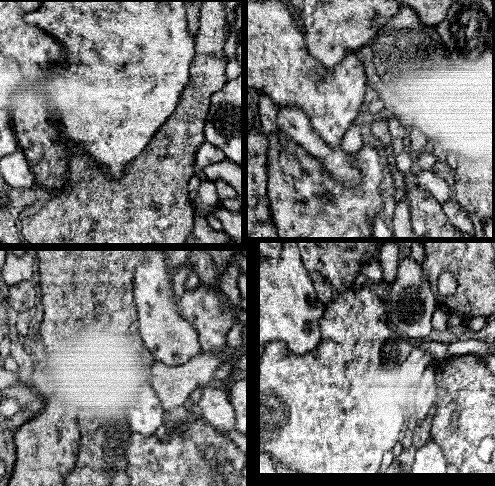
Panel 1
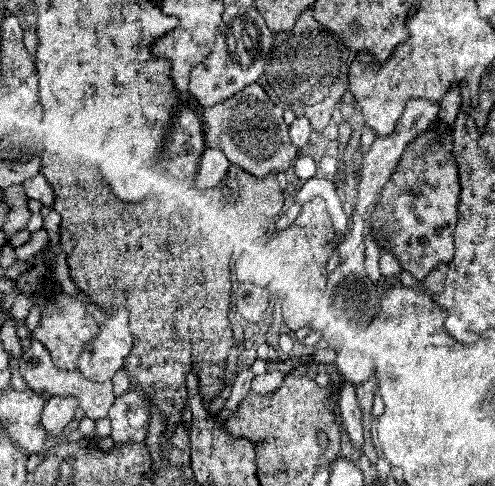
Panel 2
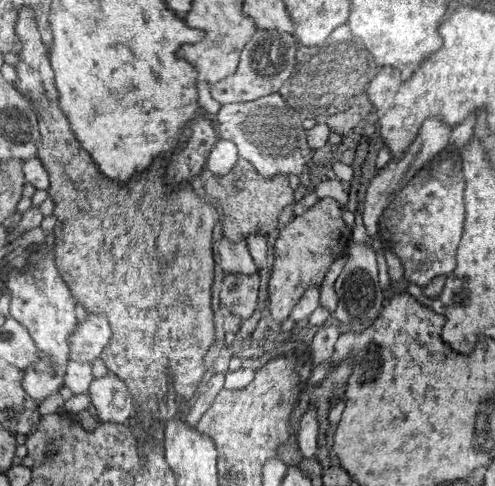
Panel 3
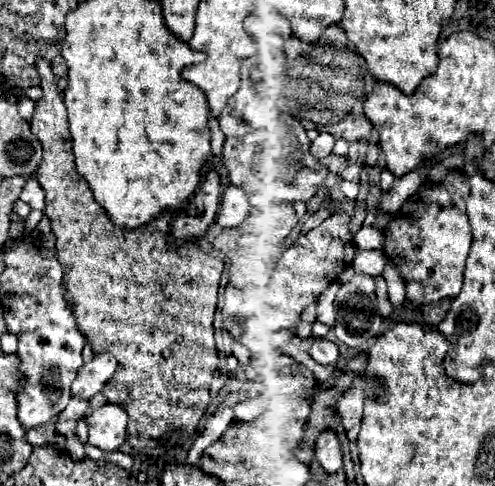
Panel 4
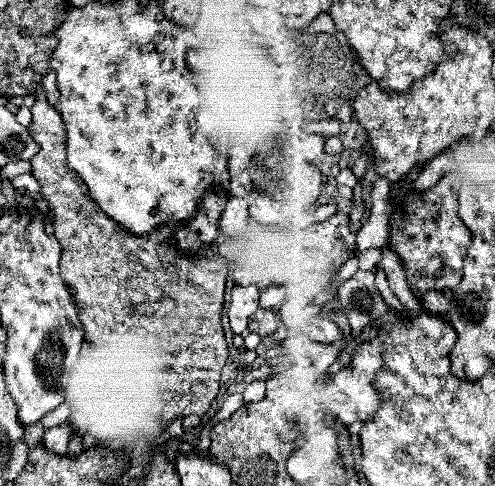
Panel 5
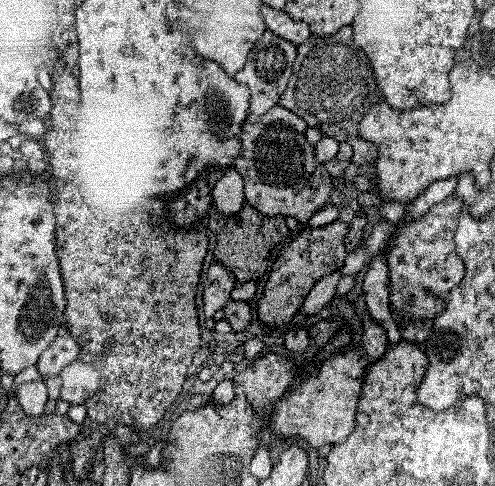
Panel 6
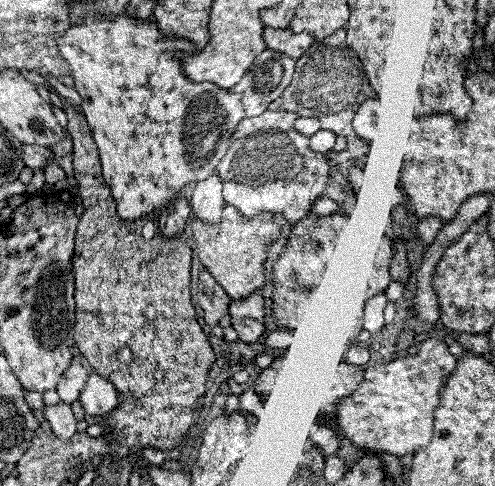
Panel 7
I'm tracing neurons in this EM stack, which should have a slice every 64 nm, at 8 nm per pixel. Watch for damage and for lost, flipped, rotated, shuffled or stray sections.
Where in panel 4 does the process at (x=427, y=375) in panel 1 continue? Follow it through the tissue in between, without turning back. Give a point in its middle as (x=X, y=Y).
(x=328, y=452)

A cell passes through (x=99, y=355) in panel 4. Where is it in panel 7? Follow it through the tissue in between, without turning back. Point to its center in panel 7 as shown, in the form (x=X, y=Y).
(x=73, y=382)

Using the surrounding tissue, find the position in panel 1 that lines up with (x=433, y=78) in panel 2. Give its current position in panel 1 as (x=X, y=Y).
(x=282, y=91)

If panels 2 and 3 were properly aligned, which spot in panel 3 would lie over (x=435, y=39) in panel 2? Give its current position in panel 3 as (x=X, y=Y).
(x=463, y=49)

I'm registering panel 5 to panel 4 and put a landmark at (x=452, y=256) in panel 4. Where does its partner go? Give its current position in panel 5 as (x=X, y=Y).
(x=450, y=248)

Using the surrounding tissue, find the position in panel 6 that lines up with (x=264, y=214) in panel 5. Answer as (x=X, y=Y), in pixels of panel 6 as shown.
(x=258, y=192)

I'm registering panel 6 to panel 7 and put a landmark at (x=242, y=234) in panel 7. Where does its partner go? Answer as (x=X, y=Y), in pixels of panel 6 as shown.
(x=257, y=235)

